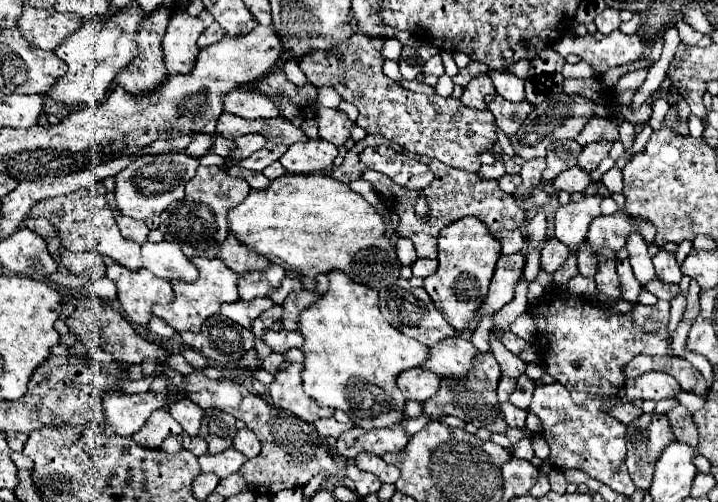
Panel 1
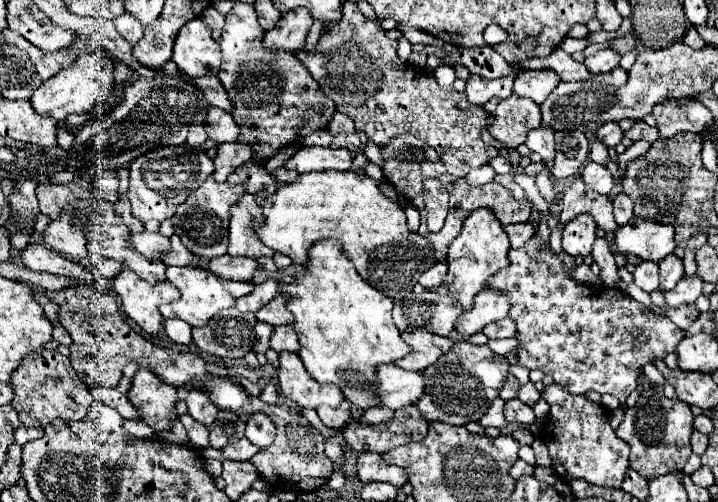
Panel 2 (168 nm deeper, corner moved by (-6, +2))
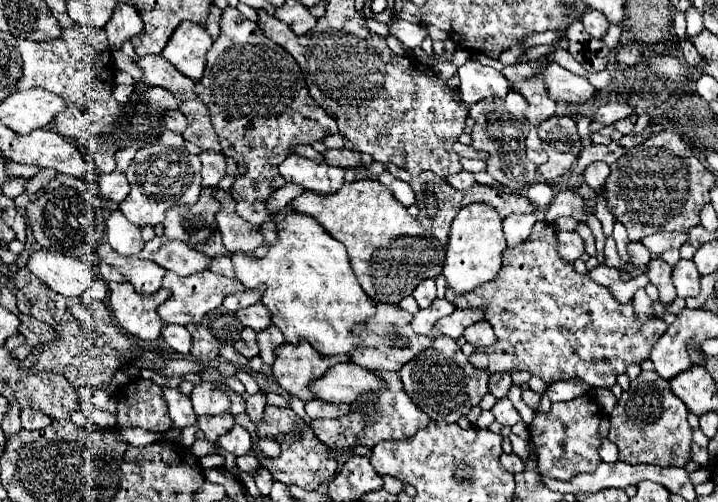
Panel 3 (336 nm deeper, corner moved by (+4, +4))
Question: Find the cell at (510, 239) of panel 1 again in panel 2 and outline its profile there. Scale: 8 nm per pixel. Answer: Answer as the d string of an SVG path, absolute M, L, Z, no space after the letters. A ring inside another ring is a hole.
M519 223L519 225L507 225L505 227L511 247L523 247L533 235L535 235L535 227L531 223Z

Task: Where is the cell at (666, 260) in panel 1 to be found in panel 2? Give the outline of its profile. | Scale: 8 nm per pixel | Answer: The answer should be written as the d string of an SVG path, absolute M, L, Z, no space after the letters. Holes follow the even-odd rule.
M667 255L663 261L659 261L659 271L661 271L661 287L663 289L673 289L679 279L685 277L683 271L683 261L677 255Z

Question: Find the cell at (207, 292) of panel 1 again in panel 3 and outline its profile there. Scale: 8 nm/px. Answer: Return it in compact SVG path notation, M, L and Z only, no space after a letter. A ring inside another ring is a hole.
M167 271L165 279L163 279L163 287L171 291L171 297L157 311L165 323L175 323L175 325L199 323L203 319L203 315L207 311L217 309L229 293L245 289L239 279L227 279L225 275L215 275L211 271L201 271L201 273L189 275L189 277L179 277L179 275L173 275L173 271Z

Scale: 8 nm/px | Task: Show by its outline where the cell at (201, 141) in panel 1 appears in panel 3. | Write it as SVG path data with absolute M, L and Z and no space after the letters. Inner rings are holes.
M177 109L167 111L163 123L165 123L167 129L171 129L171 131L175 131L175 133L183 133L185 127L187 127L187 119L185 119L185 115L183 115L181 111L177 111Z

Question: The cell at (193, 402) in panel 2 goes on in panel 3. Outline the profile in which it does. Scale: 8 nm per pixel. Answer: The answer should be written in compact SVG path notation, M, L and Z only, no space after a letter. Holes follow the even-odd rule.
M201 381L191 391L193 409L197 415L221 415L231 407L229 395L213 381Z

